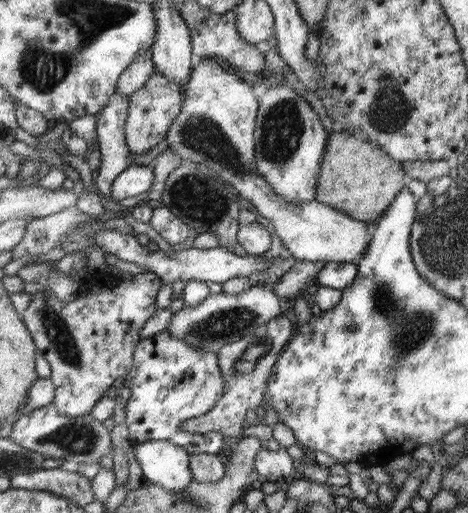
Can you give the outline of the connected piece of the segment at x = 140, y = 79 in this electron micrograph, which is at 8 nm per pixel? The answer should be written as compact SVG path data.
M140 51L140 55L128 65L123 75L120 76L116 93L129 98L149 81L155 70L155 64L152 62L152 51Z

